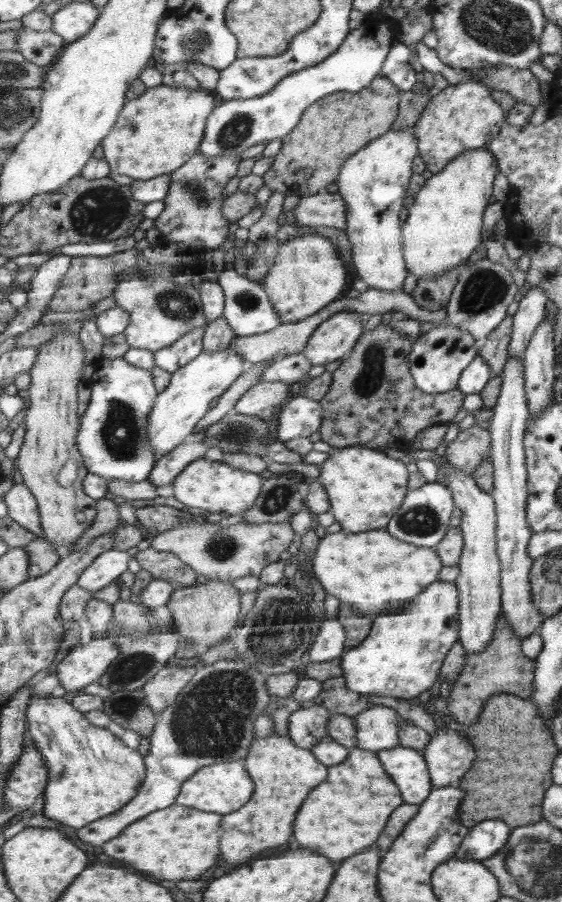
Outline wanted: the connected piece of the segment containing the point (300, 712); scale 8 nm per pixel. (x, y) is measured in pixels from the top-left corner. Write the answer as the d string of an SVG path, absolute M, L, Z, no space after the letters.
M322 705L299 708L289 718L288 734L294 743L305 749L312 749L320 739L326 737L326 724L332 714Z

